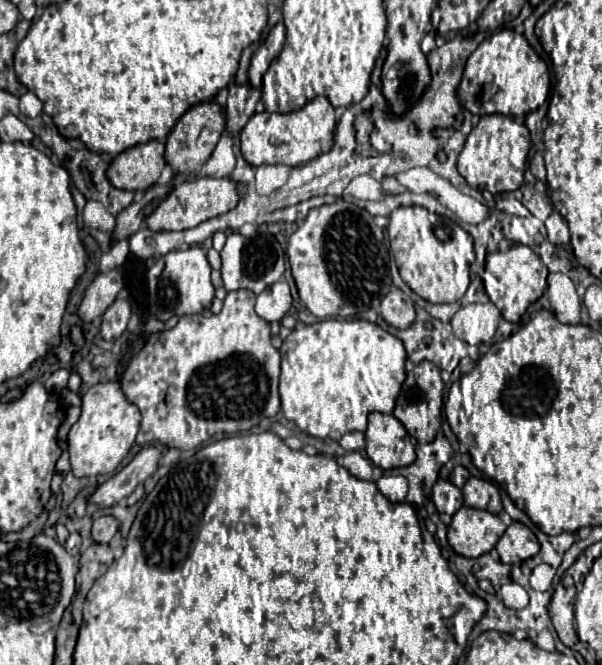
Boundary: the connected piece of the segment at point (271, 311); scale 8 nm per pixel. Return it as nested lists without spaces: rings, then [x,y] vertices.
[[[280,280],[266,288],[262,294],[256,298],[256,314],[268,322],[278,322],[284,318],[284,314],[292,306],[292,296],[290,296],[290,286],[288,282]]]

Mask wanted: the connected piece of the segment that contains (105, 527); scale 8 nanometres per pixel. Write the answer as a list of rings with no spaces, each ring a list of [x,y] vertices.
[[[102,516],[102,518],[94,520],[92,540],[98,544],[108,544],[116,532],[118,532],[118,522],[110,516]]]

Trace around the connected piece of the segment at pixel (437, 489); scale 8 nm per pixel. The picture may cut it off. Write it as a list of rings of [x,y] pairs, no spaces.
[[[438,480],[432,488],[432,502],[436,506],[438,512],[446,512],[446,514],[454,514],[462,508],[464,500],[462,500],[462,490],[456,488],[452,482],[448,480]]]

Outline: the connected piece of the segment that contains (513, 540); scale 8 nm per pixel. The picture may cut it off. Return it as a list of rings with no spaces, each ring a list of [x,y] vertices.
[[[512,522],[498,540],[496,550],[504,564],[522,564],[538,554],[540,544],[530,528],[526,528],[522,522]]]

